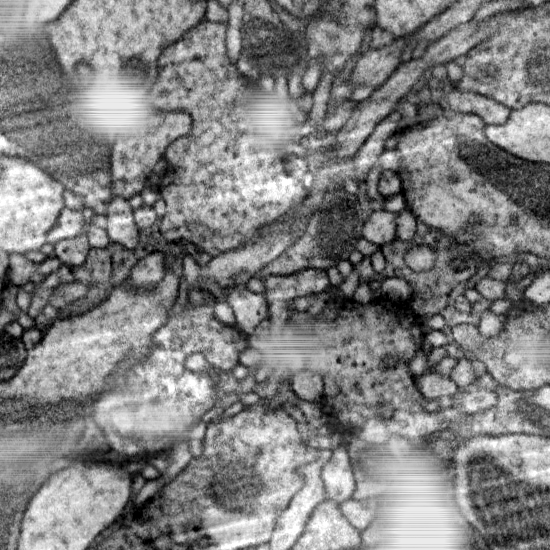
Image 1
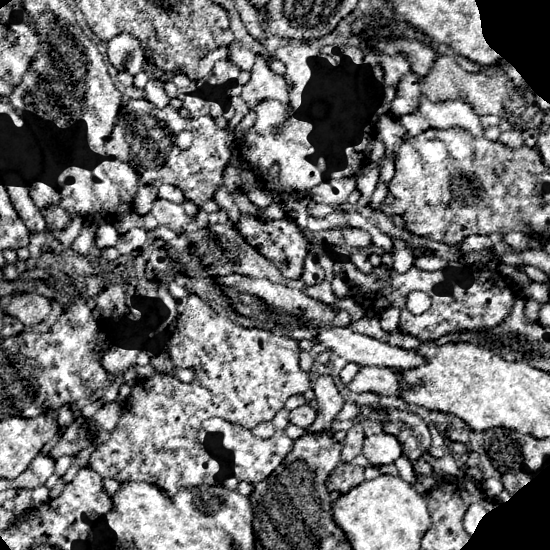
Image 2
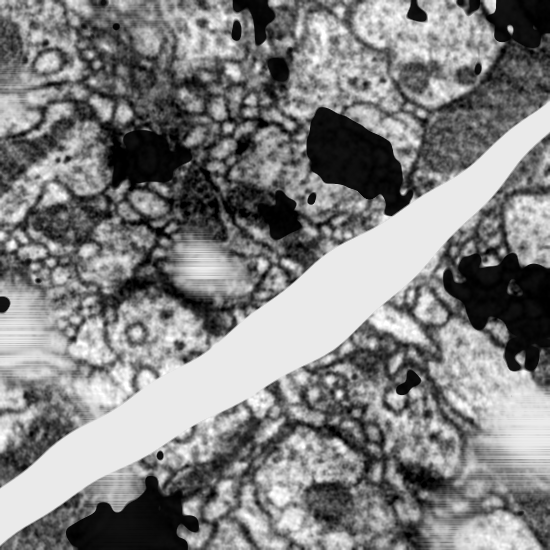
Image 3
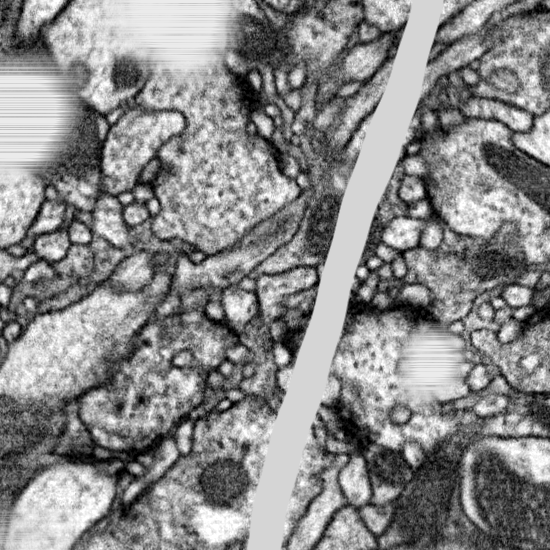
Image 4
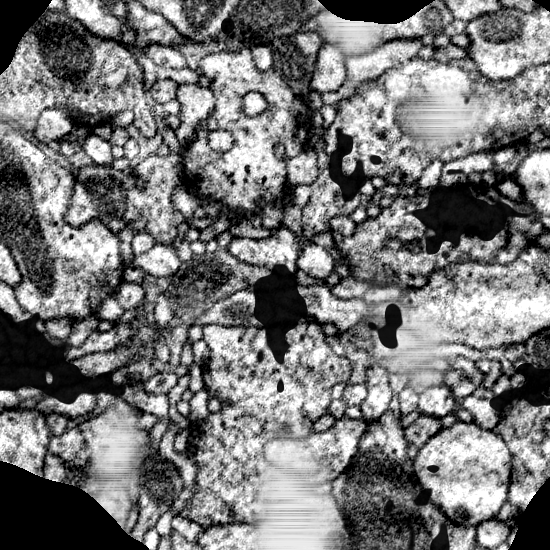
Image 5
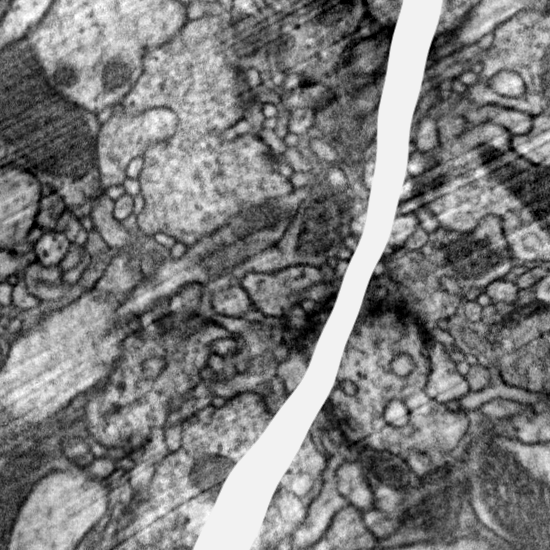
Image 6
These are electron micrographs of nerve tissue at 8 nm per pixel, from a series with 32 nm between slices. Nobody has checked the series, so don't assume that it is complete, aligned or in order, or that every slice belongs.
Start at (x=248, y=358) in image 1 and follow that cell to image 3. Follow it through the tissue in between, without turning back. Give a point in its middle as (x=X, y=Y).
(x=330, y=382)

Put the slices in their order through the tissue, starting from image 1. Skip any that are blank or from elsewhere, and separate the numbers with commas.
1, 4, 5, 6, 3, 2

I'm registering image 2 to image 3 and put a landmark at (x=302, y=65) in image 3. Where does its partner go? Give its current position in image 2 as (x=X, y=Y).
(x=135, y=420)

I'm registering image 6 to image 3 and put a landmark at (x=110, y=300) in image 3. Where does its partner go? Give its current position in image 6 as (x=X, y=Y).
(x=425, y=334)

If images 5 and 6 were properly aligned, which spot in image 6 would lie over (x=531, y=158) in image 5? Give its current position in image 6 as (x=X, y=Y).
(x=104, y=504)

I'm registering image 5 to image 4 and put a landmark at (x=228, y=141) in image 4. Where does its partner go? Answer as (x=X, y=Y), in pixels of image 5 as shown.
(x=240, y=409)

